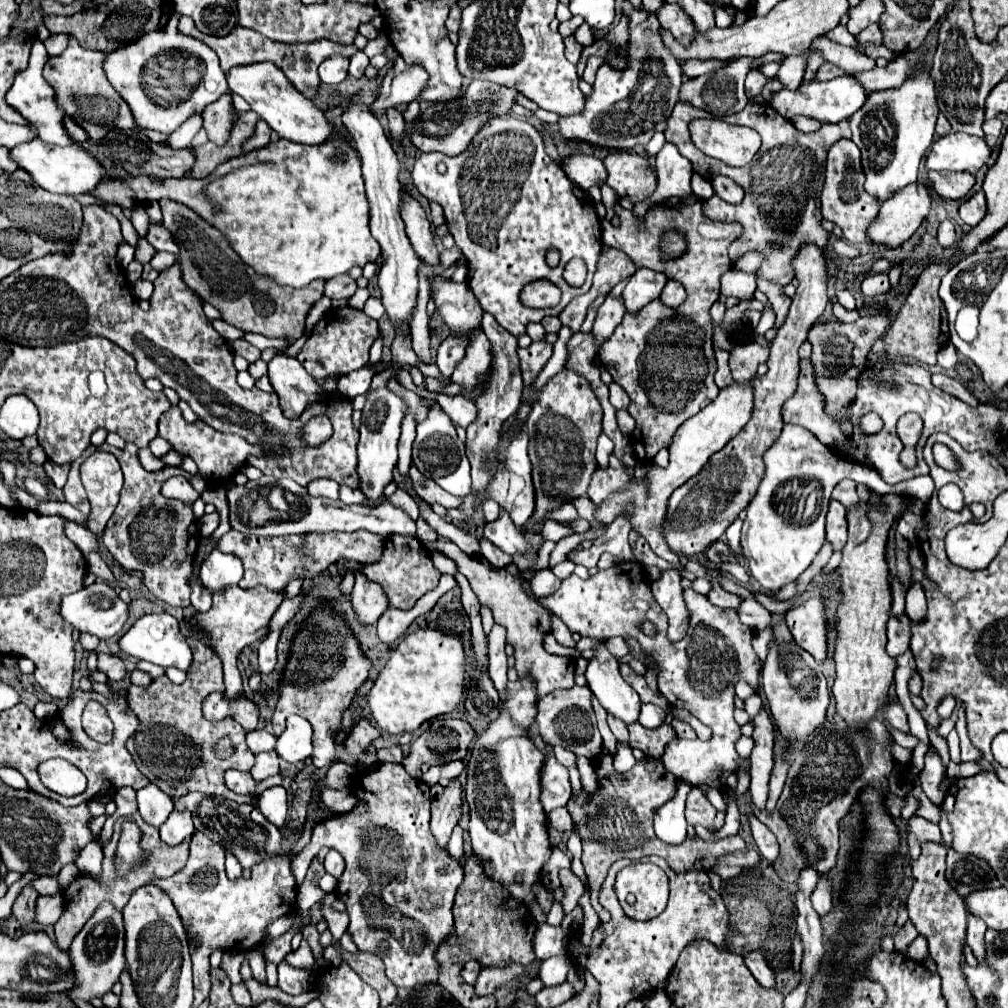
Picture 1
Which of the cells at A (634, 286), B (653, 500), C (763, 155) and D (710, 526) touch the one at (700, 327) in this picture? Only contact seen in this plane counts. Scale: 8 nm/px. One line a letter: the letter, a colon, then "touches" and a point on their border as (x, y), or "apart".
A: touches (654, 271)
B: touches (690, 417)
C: touches (725, 221)
D: apart

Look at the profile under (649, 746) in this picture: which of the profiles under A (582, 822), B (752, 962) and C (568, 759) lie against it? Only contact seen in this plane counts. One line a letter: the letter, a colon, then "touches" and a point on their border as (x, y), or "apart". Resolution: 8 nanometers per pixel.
A: touches (652, 757)
B: apart
C: apart

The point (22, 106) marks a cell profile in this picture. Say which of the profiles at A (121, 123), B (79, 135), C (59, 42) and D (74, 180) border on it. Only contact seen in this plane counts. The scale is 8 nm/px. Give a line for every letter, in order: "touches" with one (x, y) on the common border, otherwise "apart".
A: touches (51, 87)
B: touches (66, 131)
C: touches (45, 49)
D: touches (53, 143)

